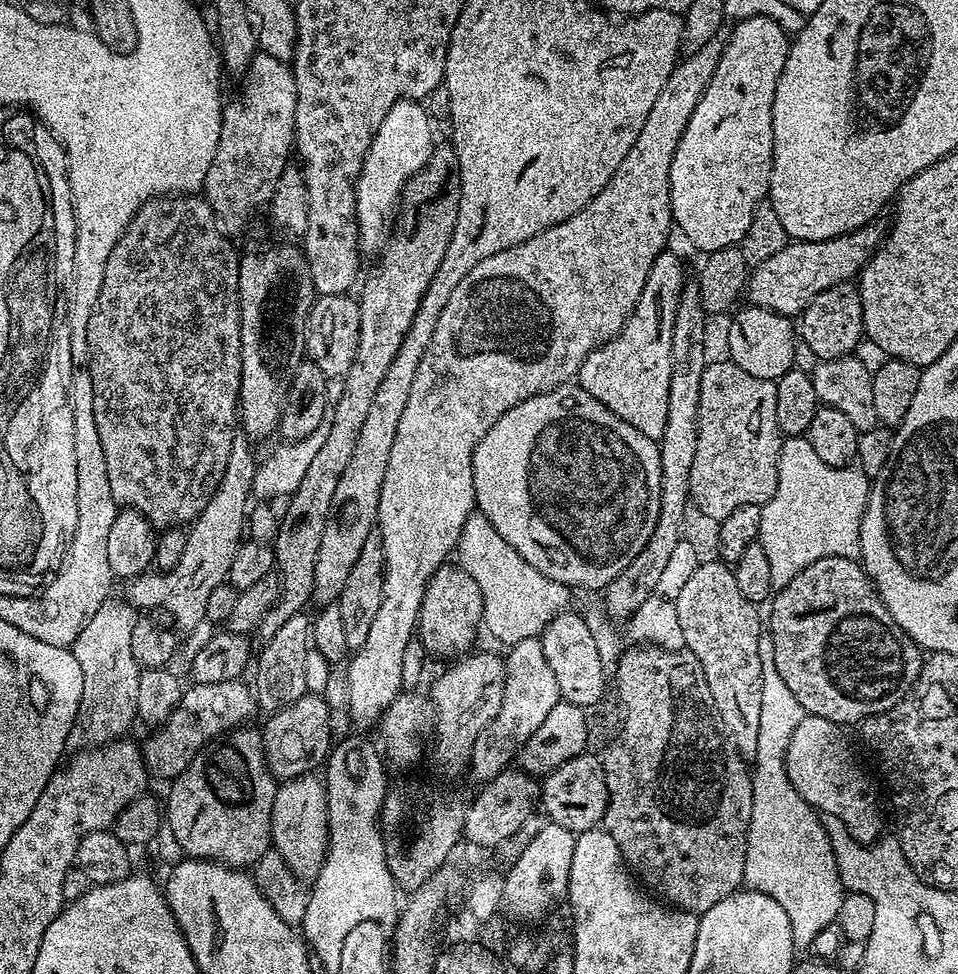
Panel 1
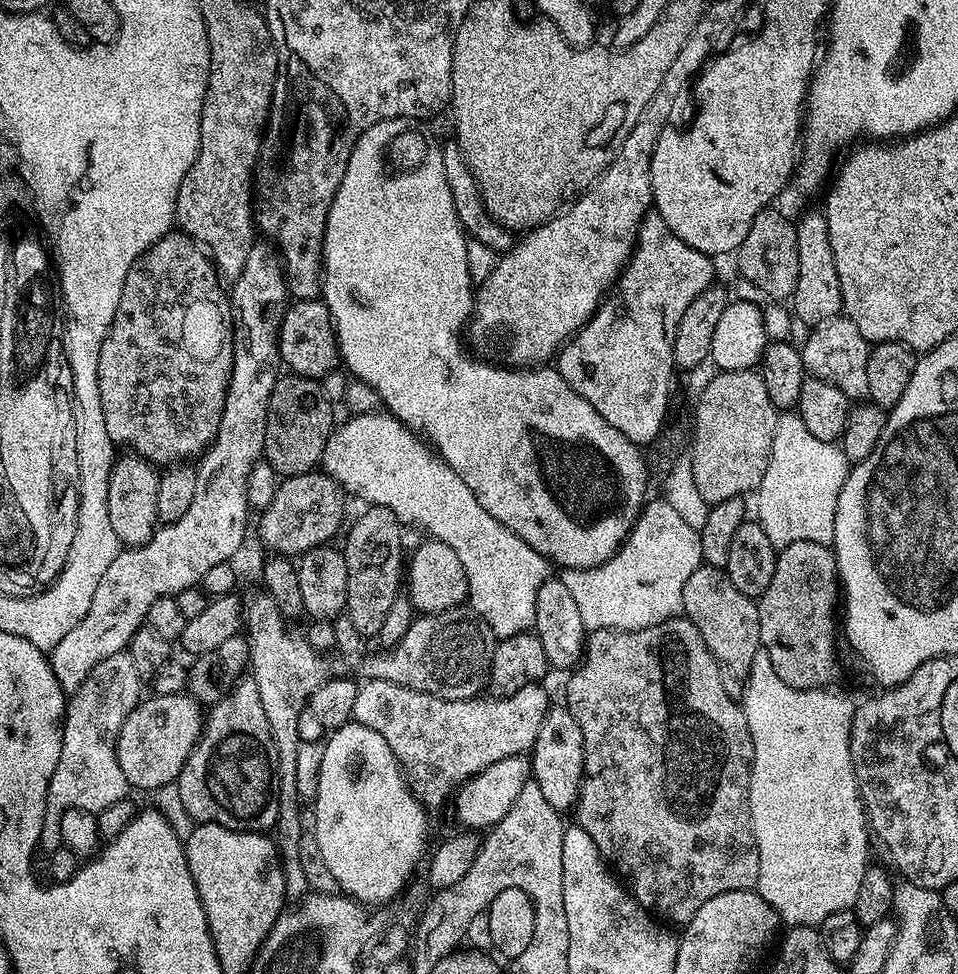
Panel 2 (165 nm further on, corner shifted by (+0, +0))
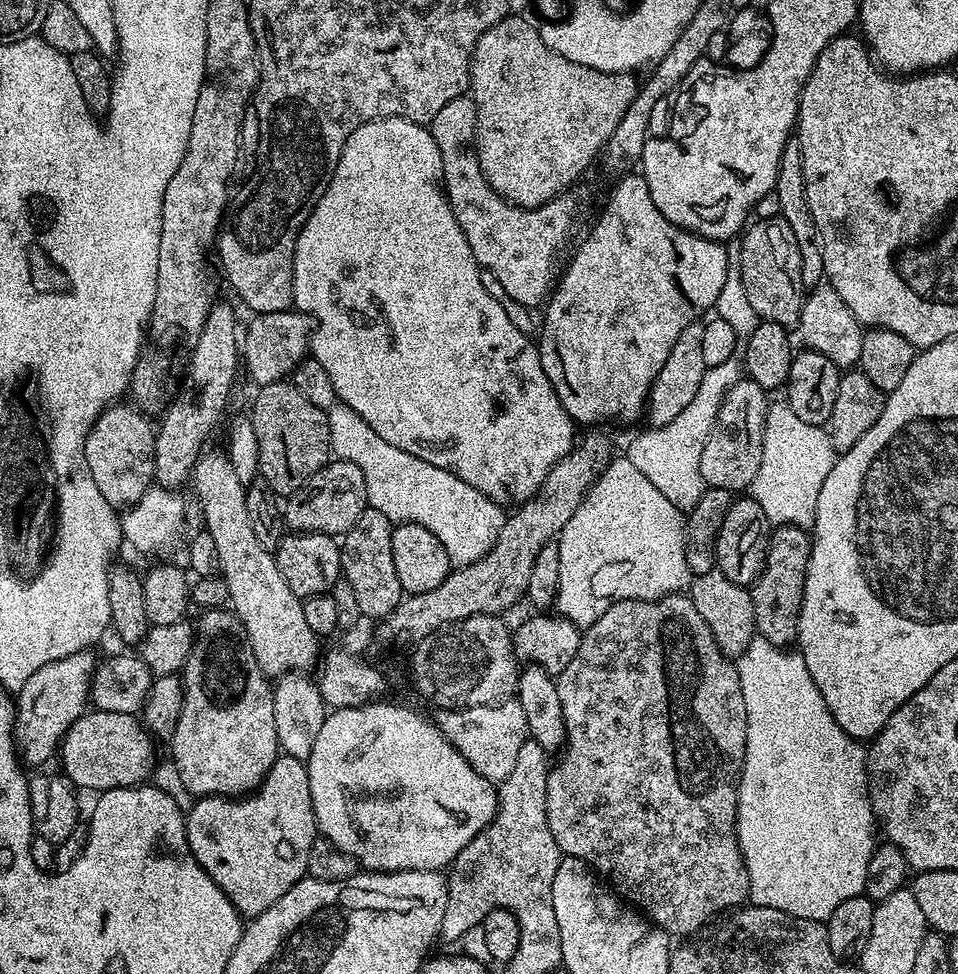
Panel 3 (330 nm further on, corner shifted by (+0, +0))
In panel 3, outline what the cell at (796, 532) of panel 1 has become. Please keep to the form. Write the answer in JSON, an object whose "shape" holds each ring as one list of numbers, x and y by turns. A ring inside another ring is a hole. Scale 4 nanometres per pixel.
{"shape":[[786,402,769,403,768,413,764,419,764,437,762,438,762,466,758,466,758,474,750,489,751,499,762,506,769,525,789,524,799,528,811,529,816,522,818,493,822,491,822,482,826,482,826,474,834,466,838,453,832,446,832,439,821,425,802,422,798,414]]}

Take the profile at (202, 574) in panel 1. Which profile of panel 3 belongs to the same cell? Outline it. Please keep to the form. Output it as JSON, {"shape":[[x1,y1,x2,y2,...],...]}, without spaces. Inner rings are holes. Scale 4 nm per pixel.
{"shape":[[85,650,58,658,42,670,34,670,20,688,14,700,16,723,14,735,18,755,25,765,44,764,57,755,60,741,79,716,84,715,90,704,92,675,96,673,98,656,95,651]]}

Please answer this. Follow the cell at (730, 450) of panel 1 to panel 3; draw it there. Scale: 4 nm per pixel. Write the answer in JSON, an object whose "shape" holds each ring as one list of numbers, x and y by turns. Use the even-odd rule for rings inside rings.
{"shape":[[741,378,724,396,720,404,718,418,712,427,710,438,702,450,702,478,705,485,710,488,721,488,733,494,740,494,743,490,751,489,754,478,758,474,758,466,762,466,762,438,764,437,764,419,768,413,770,403,766,398,765,389,757,386,747,378]]}

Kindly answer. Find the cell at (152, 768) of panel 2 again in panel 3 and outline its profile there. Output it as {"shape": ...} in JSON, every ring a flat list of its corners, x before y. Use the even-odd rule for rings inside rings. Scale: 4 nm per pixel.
{"shape":[[88,710,76,719,60,741,58,761,64,767,63,775,77,789,93,788,100,794,107,794,112,788,143,785,153,775,158,757,152,743,153,737,135,715]]}

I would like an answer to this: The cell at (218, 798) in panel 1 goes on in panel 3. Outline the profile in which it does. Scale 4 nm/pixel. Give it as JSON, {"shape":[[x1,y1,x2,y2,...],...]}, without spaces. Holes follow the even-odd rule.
{"shape":[[227,607,210,608,194,620,192,649,182,669,184,697,170,737,172,755,182,783,192,797,230,796,243,798,263,784,280,752,278,730,274,726,273,685,258,666,246,630,236,613]]}

